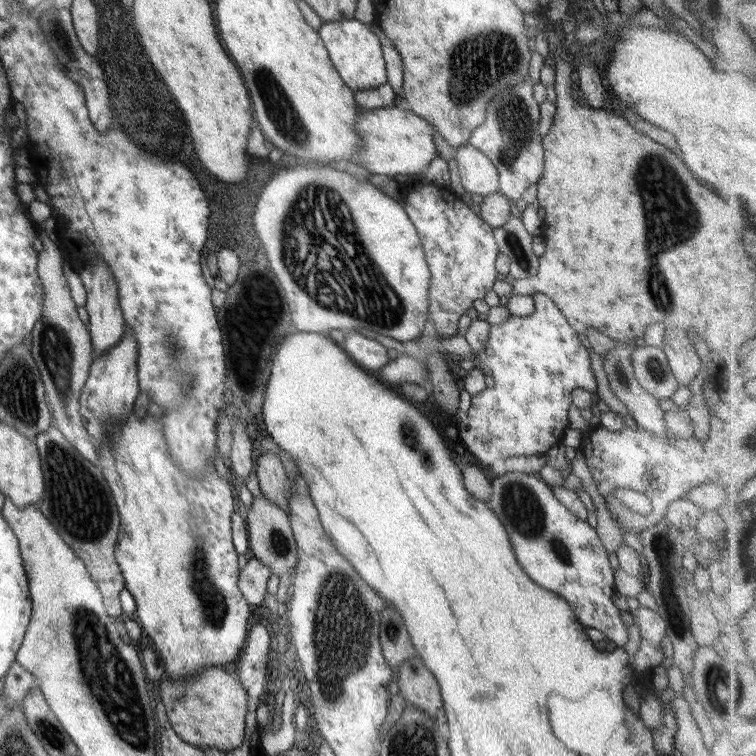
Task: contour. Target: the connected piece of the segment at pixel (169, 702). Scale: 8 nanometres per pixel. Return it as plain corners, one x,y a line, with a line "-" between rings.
220,668
202,669
188,681
167,679
160,686
160,698
164,702
168,720
174,732
188,744
197,748
212,748
225,754
240,747
246,736
248,692
232,670

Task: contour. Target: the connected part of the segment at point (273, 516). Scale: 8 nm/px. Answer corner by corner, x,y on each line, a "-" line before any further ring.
264,495
253,497
253,502
246,514
246,524
250,548
254,552
254,557
260,562
270,567
272,574
277,574
279,578
291,568
295,570
297,560
297,544
291,529
289,513
282,511
278,505
266,499

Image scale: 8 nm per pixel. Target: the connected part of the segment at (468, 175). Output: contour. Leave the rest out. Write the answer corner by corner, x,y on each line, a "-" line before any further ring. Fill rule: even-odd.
472,145
456,148
456,160
463,187
483,197
499,192
499,172
494,163

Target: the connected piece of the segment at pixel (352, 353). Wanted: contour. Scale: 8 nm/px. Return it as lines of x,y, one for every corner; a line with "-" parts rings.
362,334
348,336
342,344
347,356
366,372
377,371
389,364
387,348
374,339
364,338

